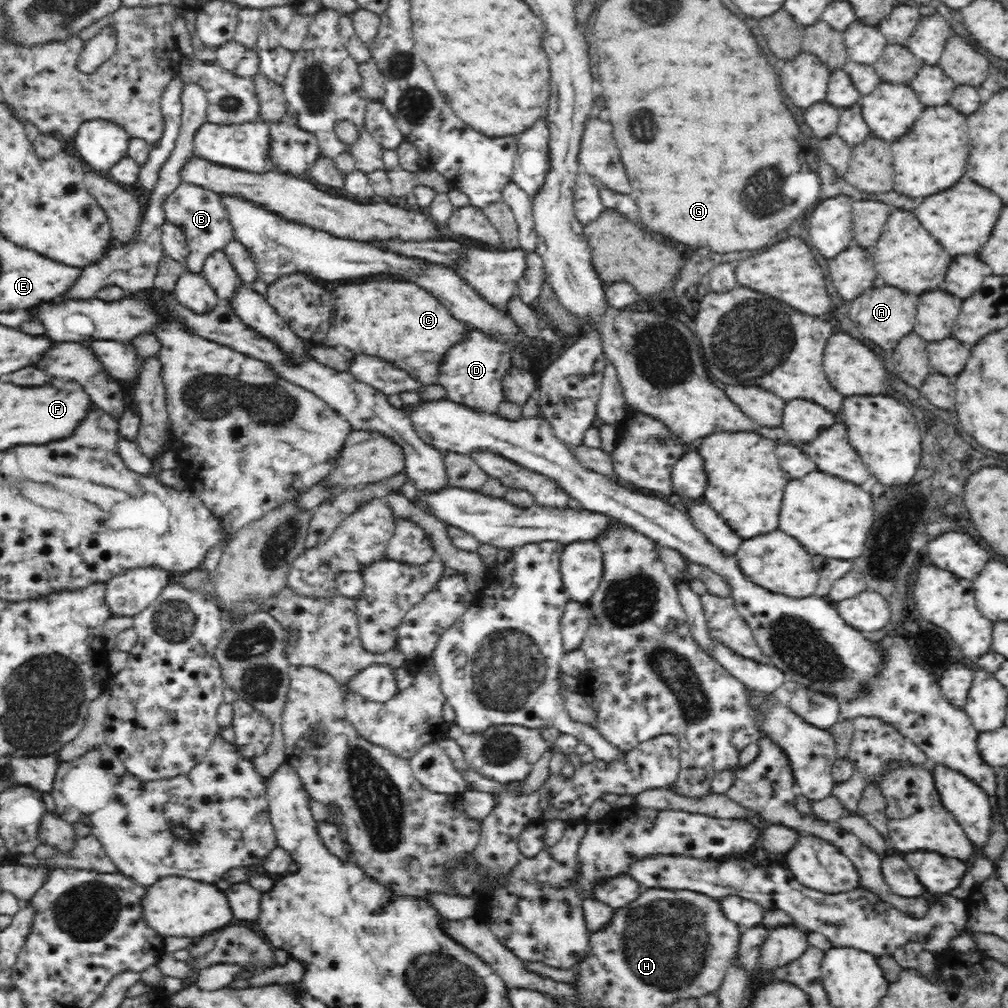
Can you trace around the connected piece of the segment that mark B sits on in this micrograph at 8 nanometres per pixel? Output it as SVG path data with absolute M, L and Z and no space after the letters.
M180 183L170 191L161 202L161 211L166 222L181 229L189 248L188 258L184 262L185 268L200 273L208 255L223 249L228 241L234 239L233 227L223 203L221 195L195 184Z

